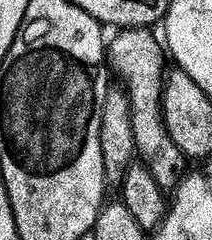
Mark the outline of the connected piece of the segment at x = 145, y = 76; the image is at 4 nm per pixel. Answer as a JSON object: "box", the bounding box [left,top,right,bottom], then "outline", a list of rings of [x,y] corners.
{"box":[107,27,187,194],"outline":[[[150,27],[145,28],[131,28],[131,29],[122,29],[121,31],[118,31],[116,34],[117,36],[111,40],[108,43],[107,46],[107,60],[111,67],[111,69],[114,72],[114,75],[121,79],[123,78],[127,83],[125,83],[125,89],[127,94],[129,95],[129,98],[131,100],[132,104],[132,126],[133,126],[133,134],[134,134],[134,140],[136,142],[136,155],[143,161],[143,165],[151,172],[151,176],[155,178],[159,188],[163,190],[166,194],[171,194],[176,191],[176,188],[180,184],[181,181],[181,173],[179,174],[181,168],[184,166],[184,164],[187,164],[187,157],[184,155],[184,153],[179,149],[178,146],[176,146],[174,143],[171,142],[169,131],[165,128],[165,120],[164,120],[164,107],[163,107],[163,99],[164,99],[164,93],[165,93],[165,85],[163,86],[163,72],[165,70],[165,54],[163,50],[165,51],[164,45],[160,44],[160,42],[155,38],[153,34],[153,30]]]}

